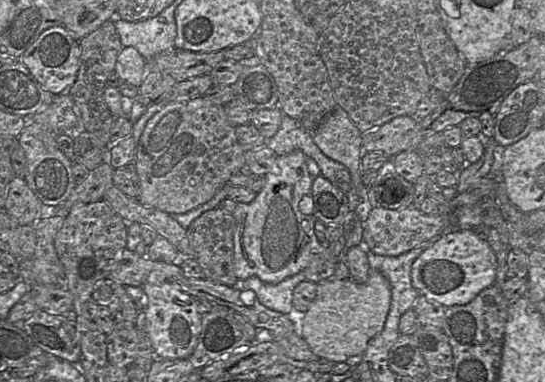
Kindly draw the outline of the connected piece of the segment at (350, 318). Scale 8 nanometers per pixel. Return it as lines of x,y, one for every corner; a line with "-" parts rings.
371,268
369,278
363,284
351,279
331,278
318,282
316,297
305,312
302,337
318,357
334,363
362,357
369,342
383,330
390,303
389,281
381,272

